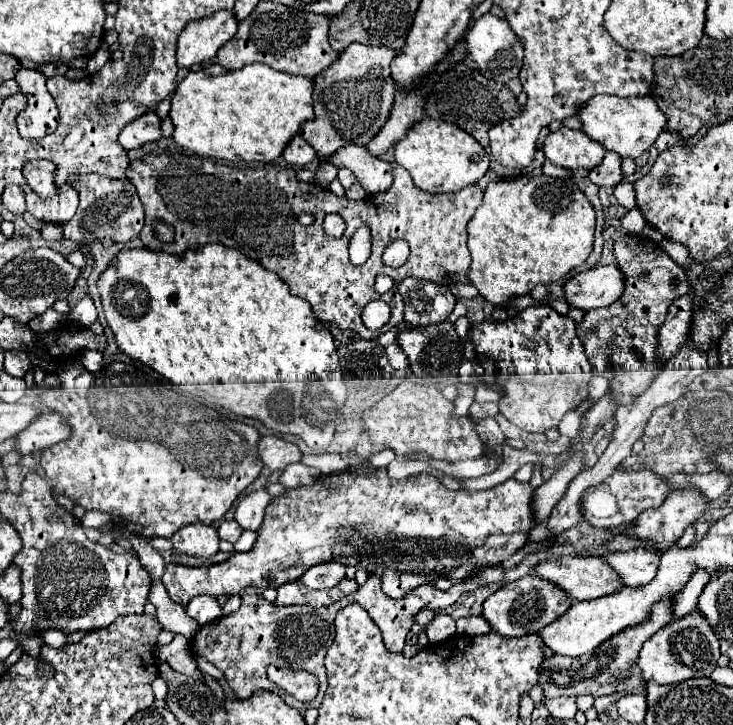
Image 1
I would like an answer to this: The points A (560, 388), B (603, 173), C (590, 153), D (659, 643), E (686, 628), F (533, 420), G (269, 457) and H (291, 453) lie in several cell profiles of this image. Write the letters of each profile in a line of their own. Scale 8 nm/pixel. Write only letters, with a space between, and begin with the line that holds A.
A F
B
C
D E
G H

